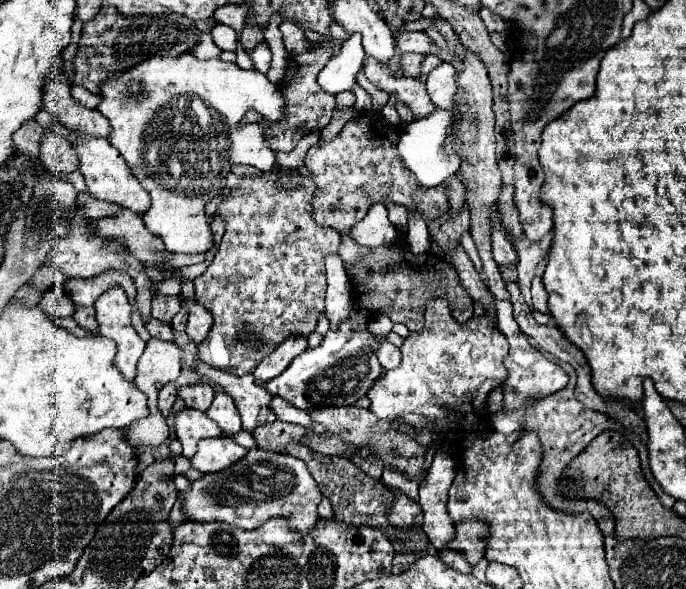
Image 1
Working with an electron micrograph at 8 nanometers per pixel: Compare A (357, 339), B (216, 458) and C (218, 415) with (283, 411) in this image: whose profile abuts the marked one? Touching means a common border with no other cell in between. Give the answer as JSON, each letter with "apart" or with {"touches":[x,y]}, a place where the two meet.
{"A":{"touches":[291,403]},"B":"apart","C":"apart"}

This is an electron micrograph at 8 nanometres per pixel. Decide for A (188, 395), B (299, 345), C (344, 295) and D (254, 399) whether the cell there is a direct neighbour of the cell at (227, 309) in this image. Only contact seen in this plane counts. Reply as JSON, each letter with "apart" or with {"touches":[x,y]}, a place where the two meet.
{"A":"apart","B":{"touches":[276,347]},"C":{"touches":[326,277]},"D":{"touches":[223,370]}}

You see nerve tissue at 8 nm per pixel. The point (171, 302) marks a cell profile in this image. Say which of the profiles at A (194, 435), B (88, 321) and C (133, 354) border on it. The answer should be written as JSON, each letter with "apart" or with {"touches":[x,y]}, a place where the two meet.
{"A":"apart","B":"apart","C":"apart"}

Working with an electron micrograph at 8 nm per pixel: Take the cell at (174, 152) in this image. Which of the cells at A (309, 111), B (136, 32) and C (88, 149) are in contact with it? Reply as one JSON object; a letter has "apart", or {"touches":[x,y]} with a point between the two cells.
{"A":{"touches":[278,119]},"B":{"touches":[138,63]},"C":{"touches":[132,174]}}

